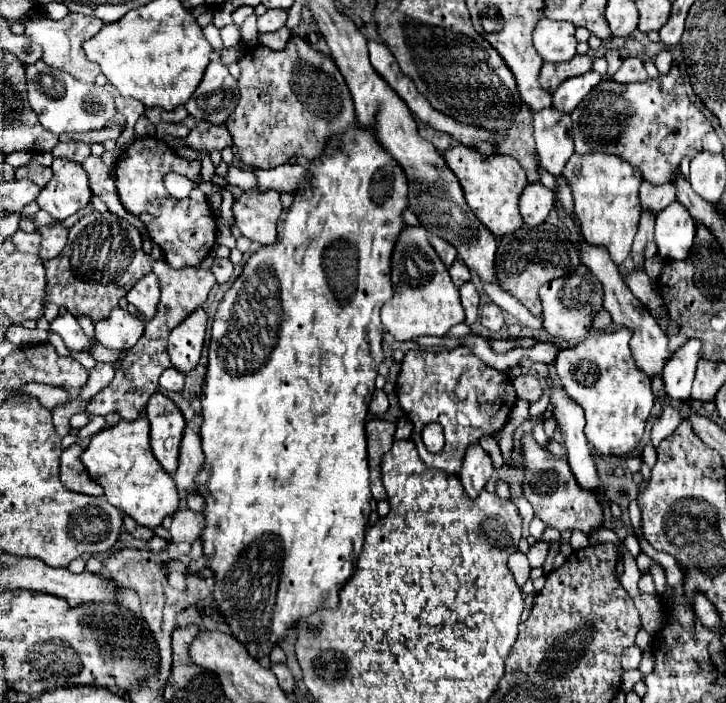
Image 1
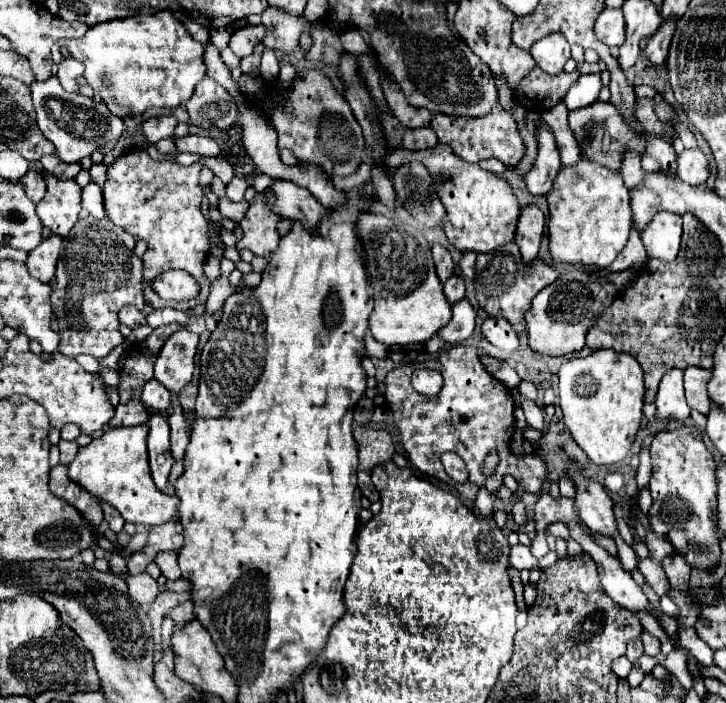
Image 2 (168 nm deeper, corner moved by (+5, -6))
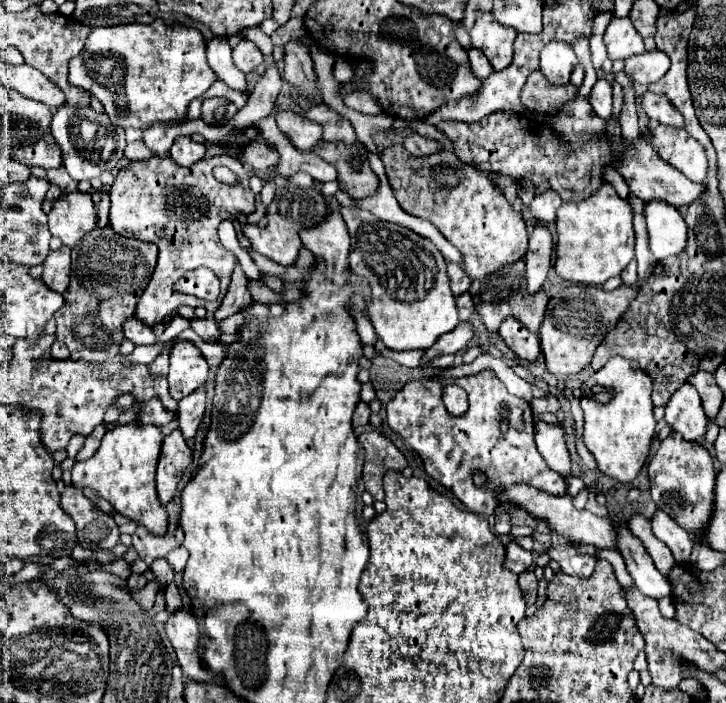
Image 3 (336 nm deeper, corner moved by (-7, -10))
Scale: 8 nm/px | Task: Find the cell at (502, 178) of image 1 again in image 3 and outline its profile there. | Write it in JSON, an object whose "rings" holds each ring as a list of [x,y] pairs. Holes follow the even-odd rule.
{"rings":[[[394,144],[380,154],[386,176],[398,204],[412,216],[430,220],[448,242],[464,256],[464,270],[472,280],[492,274],[504,264],[516,262],[526,254],[528,230],[524,216],[516,212],[498,186],[482,172],[468,164],[460,164],[450,150],[432,156],[412,156],[402,144]]]}

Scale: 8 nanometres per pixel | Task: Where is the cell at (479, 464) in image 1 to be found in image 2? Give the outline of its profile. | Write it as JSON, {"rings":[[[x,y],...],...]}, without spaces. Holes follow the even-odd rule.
{"rings":[[[480,490],[476,496],[476,502],[474,502],[474,512],[478,516],[492,516],[494,514],[494,500],[496,500],[496,496],[492,496],[486,490]]]}

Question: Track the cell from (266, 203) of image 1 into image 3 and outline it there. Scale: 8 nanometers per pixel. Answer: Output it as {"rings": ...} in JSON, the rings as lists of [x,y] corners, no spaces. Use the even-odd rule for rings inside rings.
{"rings":[[[282,184],[276,190],[276,196],[274,196],[272,204],[268,206],[268,212],[266,212],[268,224],[266,224],[266,228],[260,228],[256,224],[246,224],[242,228],[242,232],[250,240],[250,244],[252,244],[252,248],[256,252],[276,260],[282,266],[288,266],[288,264],[296,262],[298,248],[302,246],[298,232],[304,226],[312,226],[312,224],[320,222],[324,212],[326,212],[326,200],[324,200],[324,196],[318,190],[314,190],[314,188],[304,190],[304,188],[298,188],[298,186],[292,186],[292,184],[290,186]]]}

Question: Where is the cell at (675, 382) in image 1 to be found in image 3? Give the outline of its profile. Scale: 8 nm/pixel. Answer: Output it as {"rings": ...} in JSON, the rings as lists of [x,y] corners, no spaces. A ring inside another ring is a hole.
{"rings":[[[686,382],[670,396],[664,420],[674,432],[680,432],[684,440],[696,442],[704,438],[708,418],[702,410],[700,396],[696,388],[692,388],[692,384]]]}

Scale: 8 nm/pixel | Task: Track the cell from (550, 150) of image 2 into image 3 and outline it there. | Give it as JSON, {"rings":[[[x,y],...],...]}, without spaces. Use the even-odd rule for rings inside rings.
{"rings":[[[550,188],[544,194],[534,196],[534,200],[530,204],[530,210],[532,210],[534,218],[538,218],[540,222],[554,222],[556,220],[556,210],[560,208],[560,204],[562,204],[560,194]]]}

